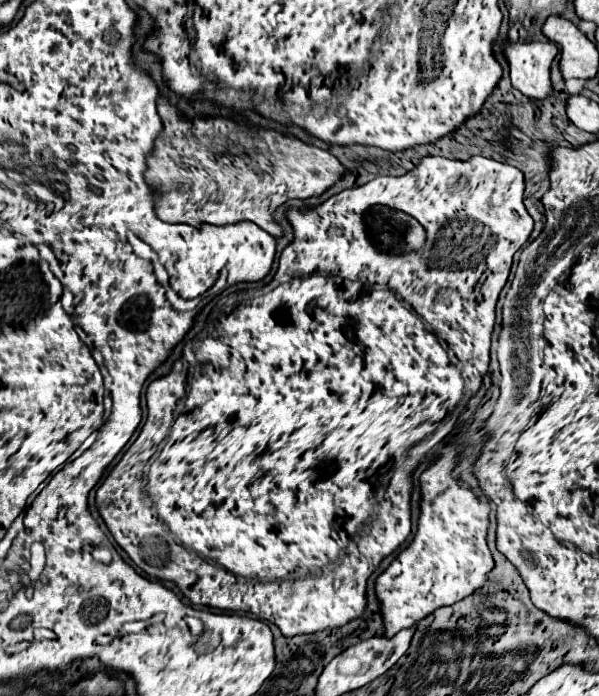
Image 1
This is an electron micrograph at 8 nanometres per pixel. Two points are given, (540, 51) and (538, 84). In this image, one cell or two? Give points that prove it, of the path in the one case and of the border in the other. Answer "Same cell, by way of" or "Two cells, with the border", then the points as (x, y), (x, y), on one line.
Same cell, by way of (541, 68)

